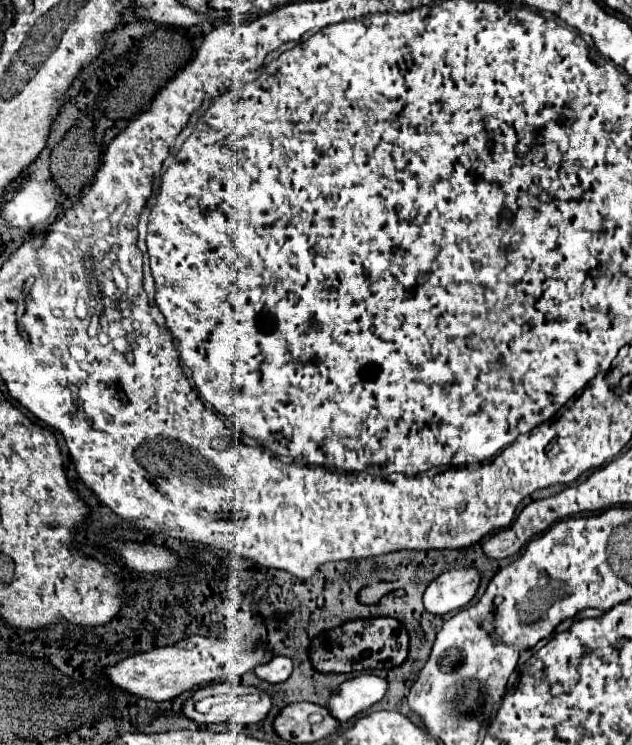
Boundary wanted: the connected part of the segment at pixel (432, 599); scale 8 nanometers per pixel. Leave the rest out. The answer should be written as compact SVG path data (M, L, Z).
M474 567L446 571L428 585L424 593L424 607L434 615L460 609L472 601L478 585L480 573Z

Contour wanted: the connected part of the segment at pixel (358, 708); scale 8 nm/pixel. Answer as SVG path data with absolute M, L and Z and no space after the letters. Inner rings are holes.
M360 675L344 681L338 691L330 697L328 709L338 721L348 721L358 713L370 709L386 695L388 683L376 675Z

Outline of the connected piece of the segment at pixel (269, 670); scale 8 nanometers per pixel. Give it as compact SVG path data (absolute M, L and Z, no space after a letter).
M276 655L268 665L260 665L254 673L268 683L284 683L292 675L292 669L294 669L294 665L292 665L290 657Z

